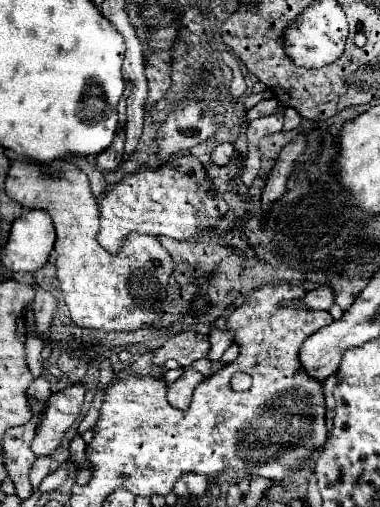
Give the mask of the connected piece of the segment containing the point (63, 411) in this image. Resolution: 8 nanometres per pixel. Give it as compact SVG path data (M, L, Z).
M76 383L48 399L46 409L40 415L40 423L36 427L36 437L32 443L36 457L50 455L60 445L66 429L72 427L72 423L76 421L80 409L82 409L84 393L86 393L86 385Z

